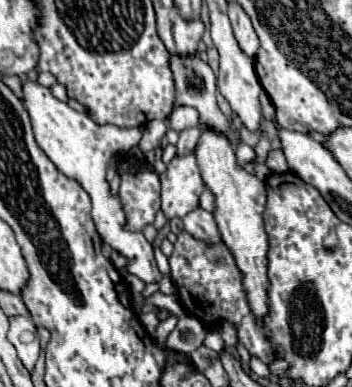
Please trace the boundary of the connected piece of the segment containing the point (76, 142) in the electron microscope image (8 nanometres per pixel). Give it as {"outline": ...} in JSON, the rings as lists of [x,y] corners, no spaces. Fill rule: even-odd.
{"outline":[[[24,79],[24,105],[30,113],[38,147],[68,179],[74,179],[90,195],[92,219],[102,241],[108,243],[114,251],[118,251],[128,261],[126,271],[130,275],[136,275],[144,283],[160,283],[162,273],[156,267],[152,243],[148,243],[142,233],[126,231],[126,213],[122,211],[122,201],[118,199],[118,195],[112,193],[110,183],[106,179],[106,171],[108,171],[112,155],[120,149],[136,147],[142,139],[142,129],[140,127],[120,129],[114,125],[96,125],[86,113],[78,113],[72,107],[68,107],[64,101],[56,99],[48,87],[42,87],[40,83],[28,81],[28,79]]]}

